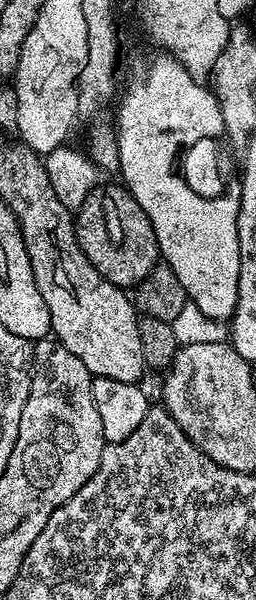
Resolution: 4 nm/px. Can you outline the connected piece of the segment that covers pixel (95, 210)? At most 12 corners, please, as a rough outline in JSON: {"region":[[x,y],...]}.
{"region":[[105,182],[75,212],[82,253],[115,287],[161,262],[127,187]]}

